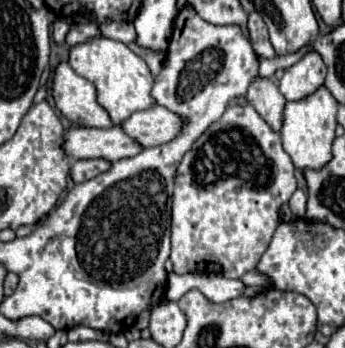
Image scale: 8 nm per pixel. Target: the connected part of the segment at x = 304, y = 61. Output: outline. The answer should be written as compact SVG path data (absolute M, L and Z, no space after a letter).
M316 52L304 54L294 66L284 70L280 92L286 100L300 100L324 84L326 66Z

